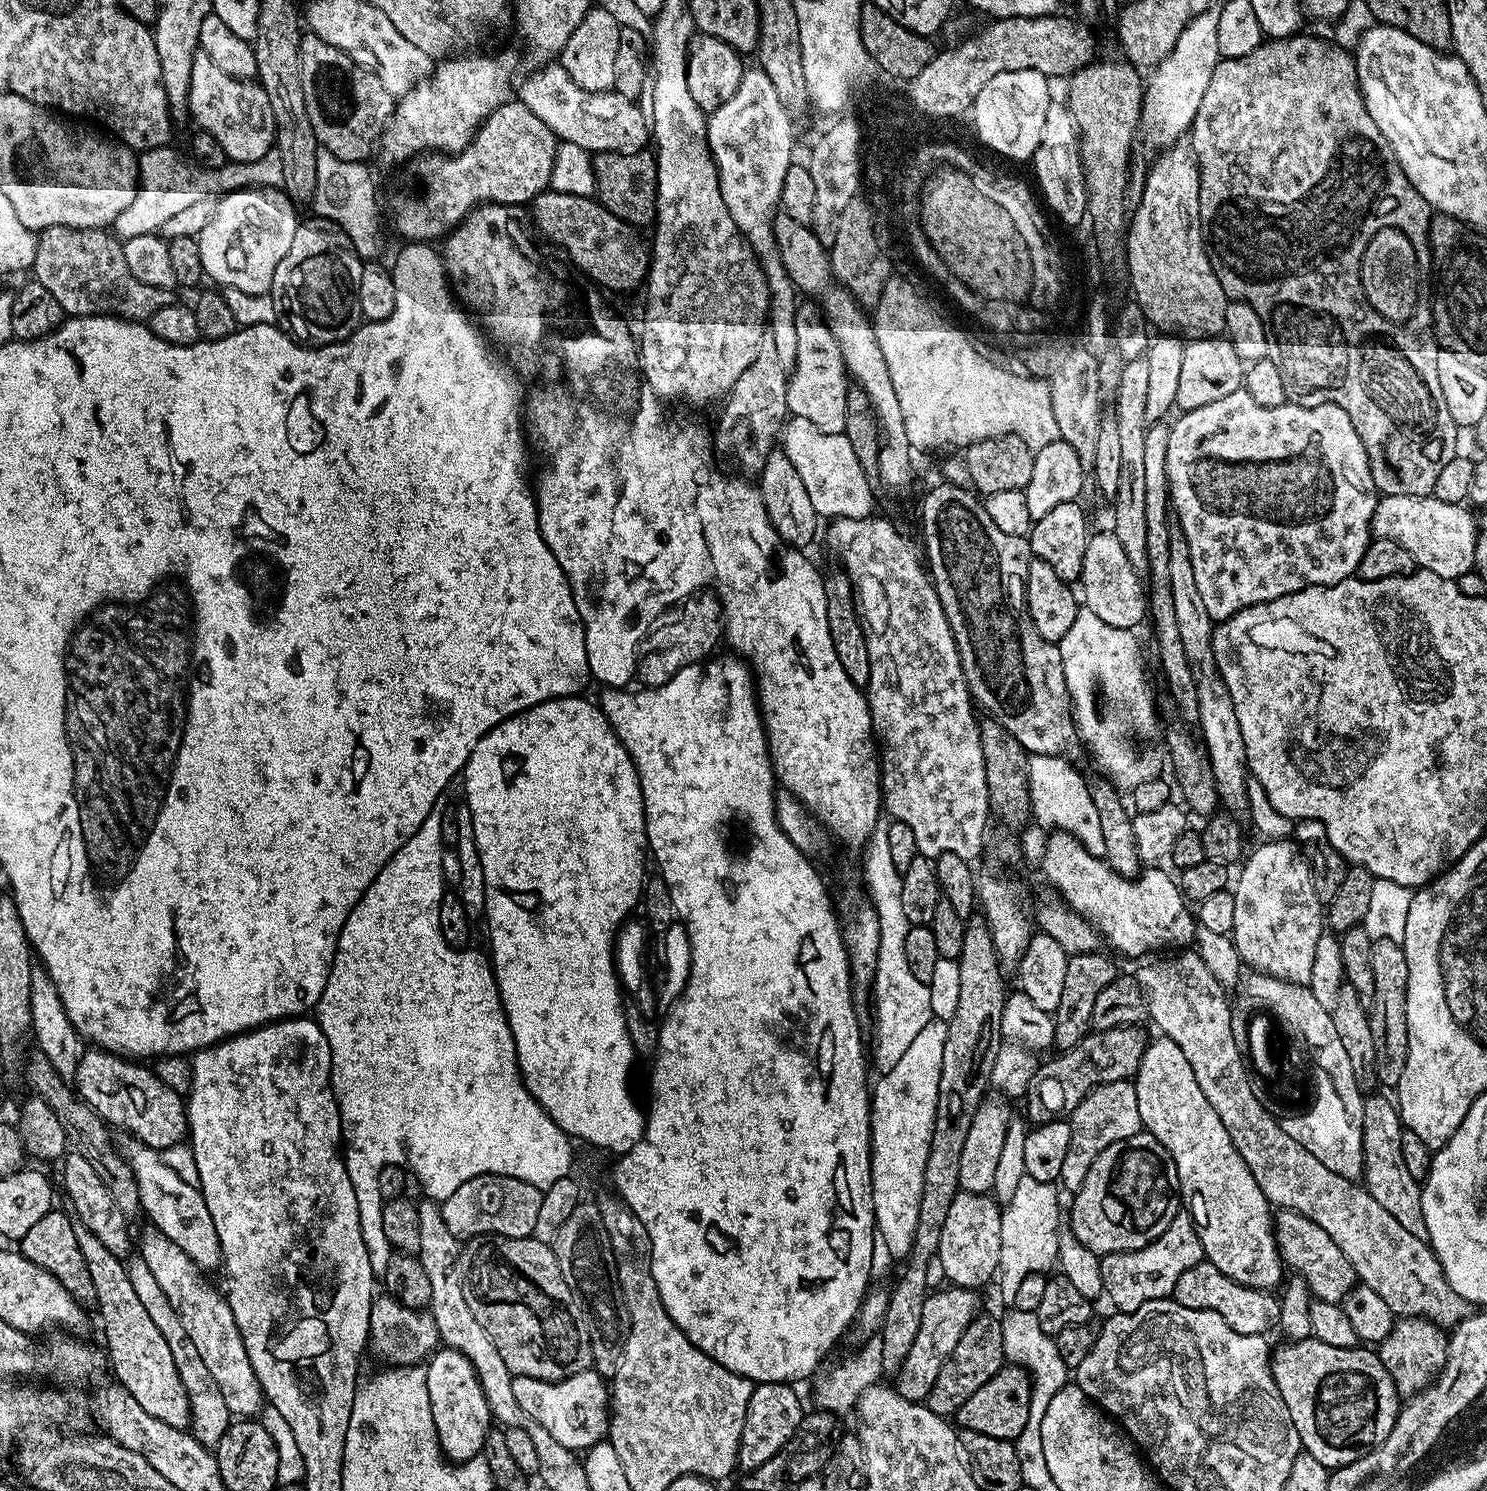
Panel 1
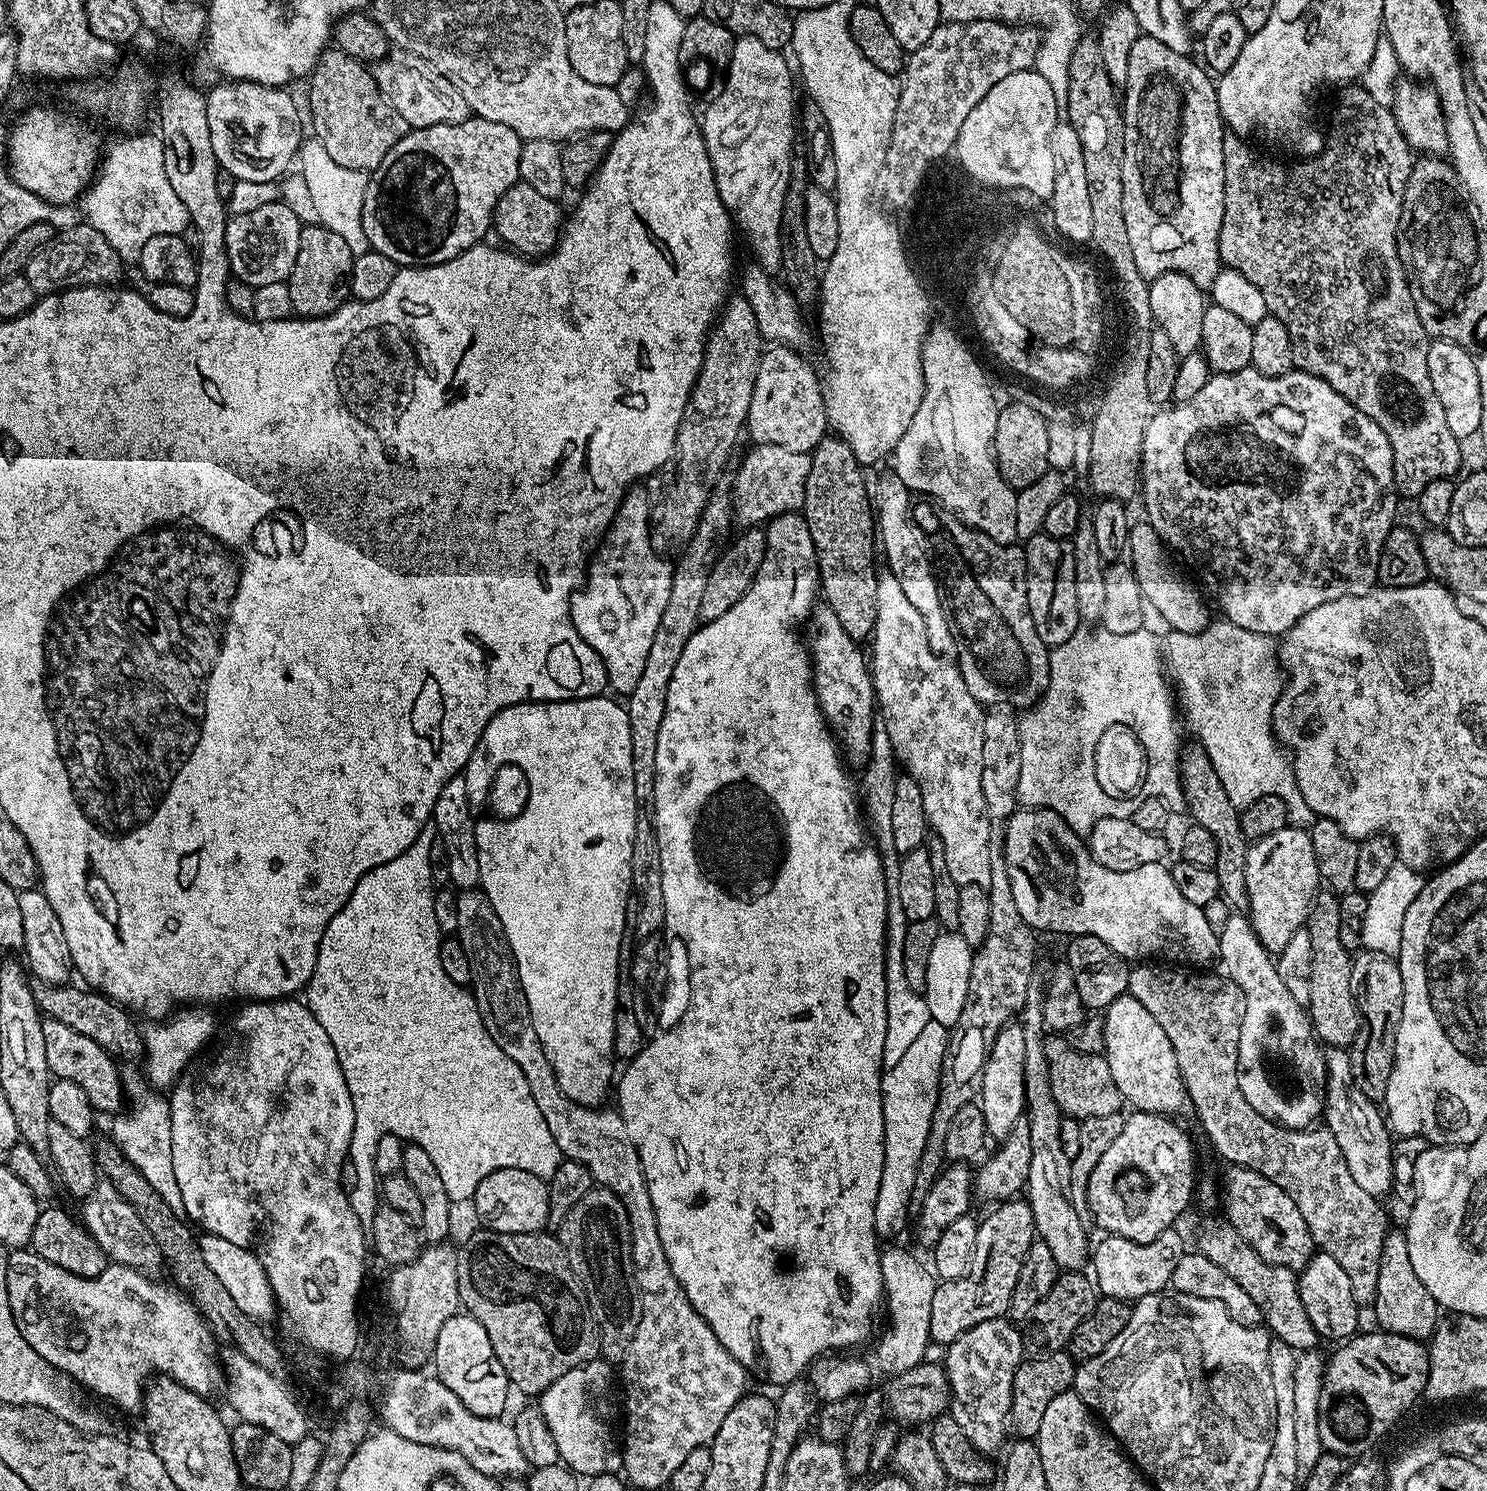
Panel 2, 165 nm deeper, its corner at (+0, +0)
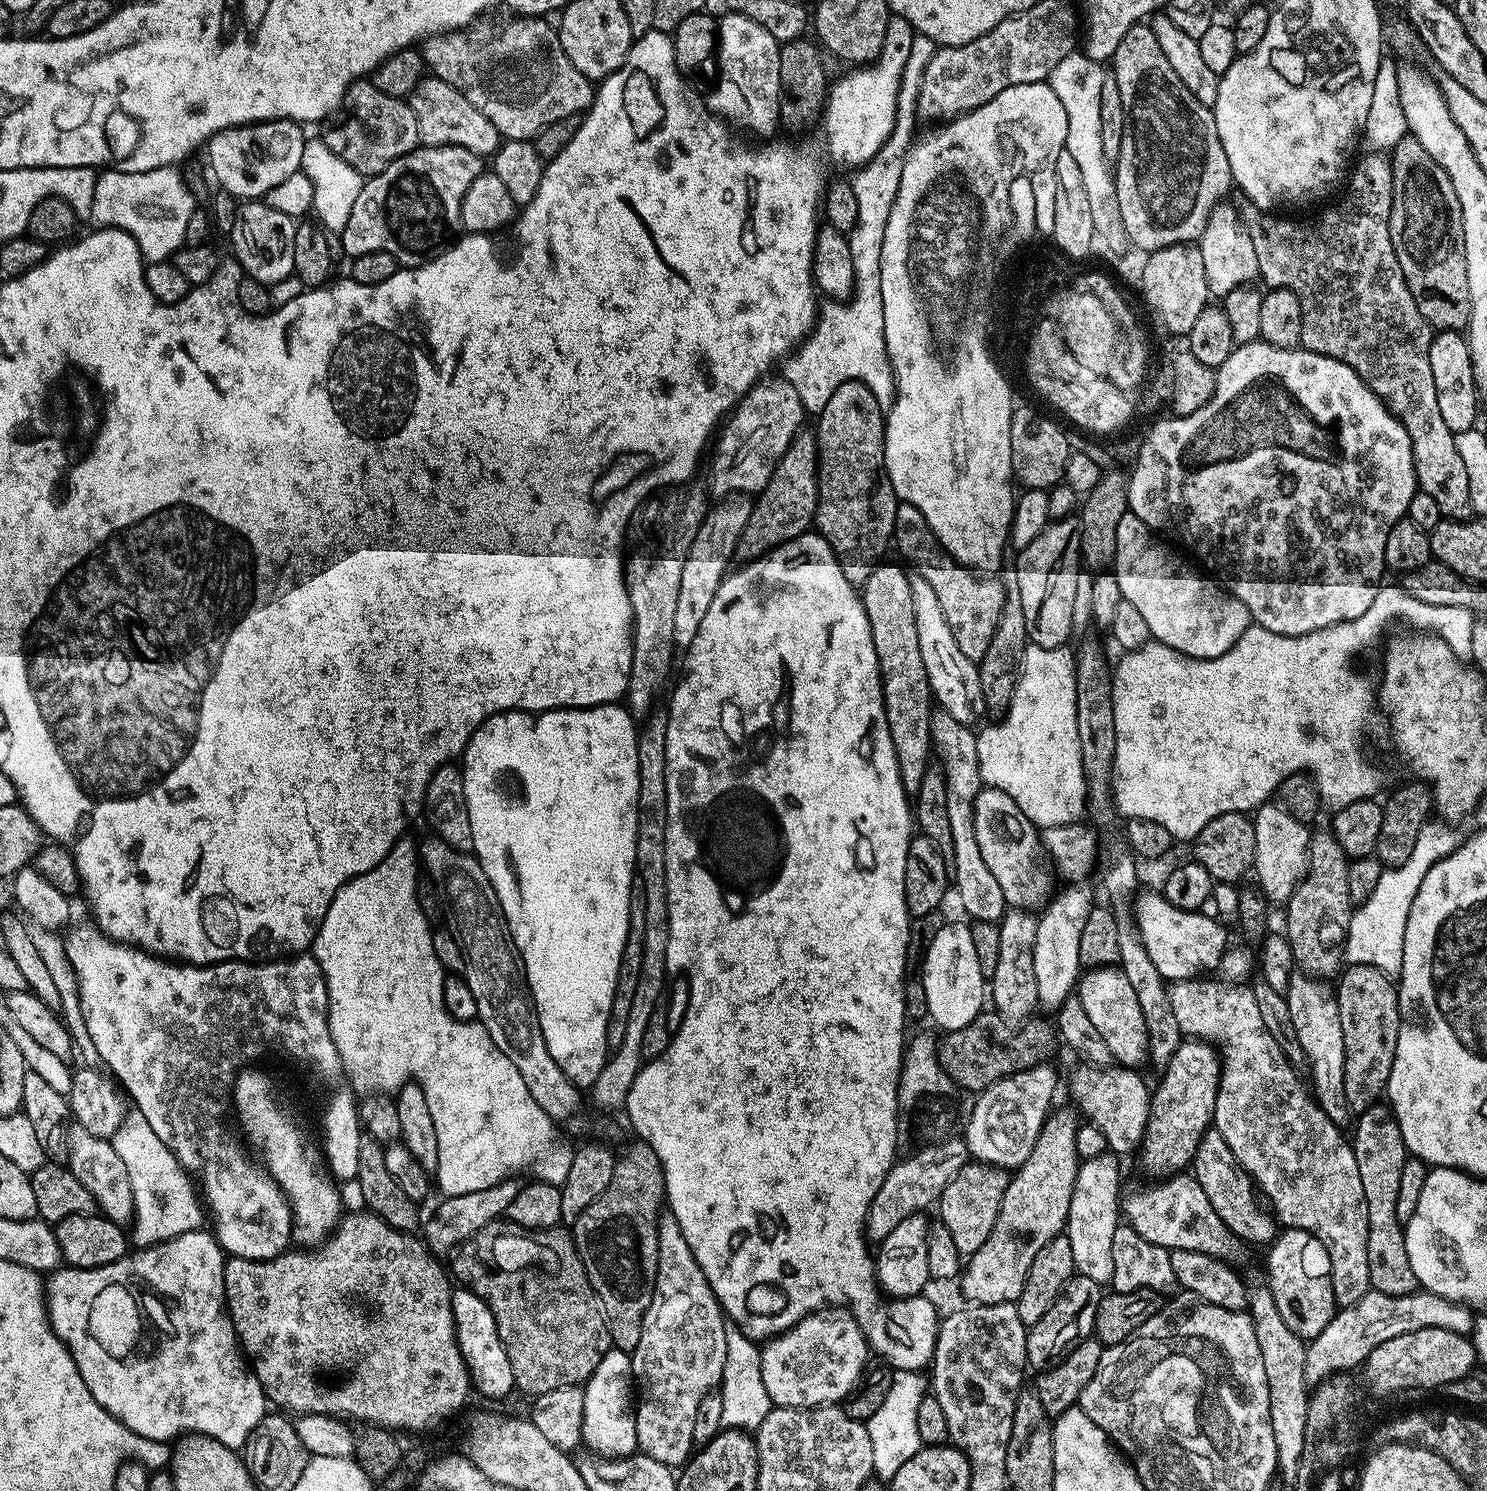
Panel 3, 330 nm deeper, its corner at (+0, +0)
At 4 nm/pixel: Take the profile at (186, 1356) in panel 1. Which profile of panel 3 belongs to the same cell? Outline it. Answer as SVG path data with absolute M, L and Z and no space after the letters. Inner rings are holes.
M73 1123L68 1129L68 1159L66 1166L90 1190L94 1198L99 1215L113 1220L121 1226L128 1226L133 1223L135 1214L134 1194L131 1193L129 1175L126 1174L125 1163L118 1158L111 1140L94 1138L94 1134L82 1130L82 1126Z

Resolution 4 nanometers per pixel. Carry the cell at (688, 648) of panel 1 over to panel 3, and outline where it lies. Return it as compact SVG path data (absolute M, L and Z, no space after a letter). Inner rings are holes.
M801 430L790 442L786 454L774 466L774 474L770 474L770 482L755 497L752 505L752 513L742 526L742 534L736 543L735 559L740 562L757 560L759 556L765 556L768 552L774 551L779 544L785 544L787 540L793 540L803 535L813 527L816 518L816 507L818 506L818 486L820 479L816 471L820 468L820 455L816 453L816 434L812 430Z

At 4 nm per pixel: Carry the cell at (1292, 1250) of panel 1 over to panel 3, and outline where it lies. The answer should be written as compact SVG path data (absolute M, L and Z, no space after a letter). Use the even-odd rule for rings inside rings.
M1215 1126L1209 1127L1208 1131L1202 1134L1194 1150L1190 1172L1200 1183L1202 1190L1206 1190L1206 1196L1218 1217L1222 1218L1225 1226L1245 1245L1268 1246L1276 1239L1277 1221L1267 1211L1264 1213L1260 1209L1260 1204L1256 1201L1258 1192L1252 1183L1252 1177L1237 1164L1230 1146L1226 1146L1226 1138L1222 1138L1222 1134Z

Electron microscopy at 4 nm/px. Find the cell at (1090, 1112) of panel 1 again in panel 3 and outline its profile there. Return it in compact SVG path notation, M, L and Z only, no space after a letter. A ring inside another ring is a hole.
M1103 1152L1089 1160L1081 1160L1074 1178L1074 1194L1070 1194L1070 1210L1064 1235L1070 1239L1076 1272L1093 1278L1101 1286L1107 1285L1113 1276L1114 1262L1111 1247L1114 1230L1122 1224L1122 1187L1120 1188L1121 1157L1114 1152Z

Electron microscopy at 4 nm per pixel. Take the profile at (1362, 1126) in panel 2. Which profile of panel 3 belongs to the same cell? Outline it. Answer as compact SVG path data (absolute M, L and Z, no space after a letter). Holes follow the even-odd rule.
M1293 971L1288 980L1288 989L1283 993L1286 1006L1290 1006L1290 1018L1294 1018L1294 1030L1298 1033L1298 1042L1302 1045L1306 1069L1312 1075L1310 1092L1316 1105L1338 1126L1344 1126L1350 1120L1348 1103L1344 1097L1344 1067L1346 1054L1342 1042L1342 1018L1338 1014L1336 994L1327 988L1323 979L1306 976L1303 972Z

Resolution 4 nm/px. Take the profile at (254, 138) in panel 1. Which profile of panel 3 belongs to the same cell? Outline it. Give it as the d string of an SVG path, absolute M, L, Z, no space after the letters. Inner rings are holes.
M261 120L259 124L239 124L208 139L208 164L221 189L232 196L252 202L263 198L290 174L300 171L305 129L294 120Z

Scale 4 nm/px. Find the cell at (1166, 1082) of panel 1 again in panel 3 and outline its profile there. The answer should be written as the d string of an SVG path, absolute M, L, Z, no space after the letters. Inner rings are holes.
M1119 967L1087 969L1078 981L1078 995L1090 1023L1097 1028L1098 1034L1102 1034L1106 1046L1110 1046L1110 1054L1117 1065L1136 1070L1141 1067L1139 1064L1149 1063L1142 1006L1138 1006L1138 997L1134 995L1134 986L1130 986L1130 978L1126 978Z

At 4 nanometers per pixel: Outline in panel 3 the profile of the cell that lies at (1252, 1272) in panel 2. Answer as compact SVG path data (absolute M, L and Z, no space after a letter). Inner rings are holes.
M1173 1174L1161 1179L1156 1184L1144 1184L1141 1188L1132 1188L1123 1193L1122 1216L1127 1227L1133 1228L1146 1242L1154 1242L1154 1246L1162 1246L1169 1250L1194 1250L1198 1254L1213 1256L1215 1260L1236 1262L1242 1249L1242 1241L1230 1231L1222 1222L1222 1218L1214 1211L1210 1200L1206 1196L1206 1190L1197 1182L1191 1174Z

